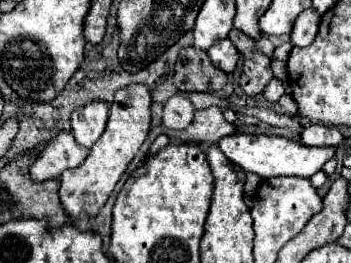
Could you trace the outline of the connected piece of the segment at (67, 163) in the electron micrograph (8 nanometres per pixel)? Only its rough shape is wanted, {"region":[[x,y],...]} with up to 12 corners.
{"region":[[71,133],[41,149],[29,169],[37,183],[79,167],[89,151]]}

